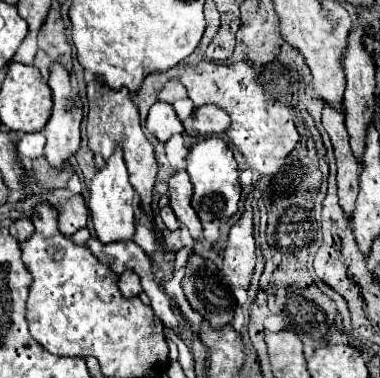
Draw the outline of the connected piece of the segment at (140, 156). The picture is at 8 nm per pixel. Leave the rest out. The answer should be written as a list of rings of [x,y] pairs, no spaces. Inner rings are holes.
[[[94,79],[92,83],[88,83],[88,101],[90,101],[90,113],[88,113],[86,129],[88,129],[90,151],[94,155],[102,155],[102,159],[106,161],[116,149],[122,149],[124,161],[126,161],[126,167],[130,173],[130,183],[136,189],[136,193],[140,195],[140,203],[142,203],[146,215],[152,219],[150,203],[152,203],[152,187],[154,187],[158,163],[156,163],[154,149],[152,149],[150,141],[142,133],[138,109],[132,103],[130,93],[126,89],[114,91],[108,85],[104,85],[100,79]]]

